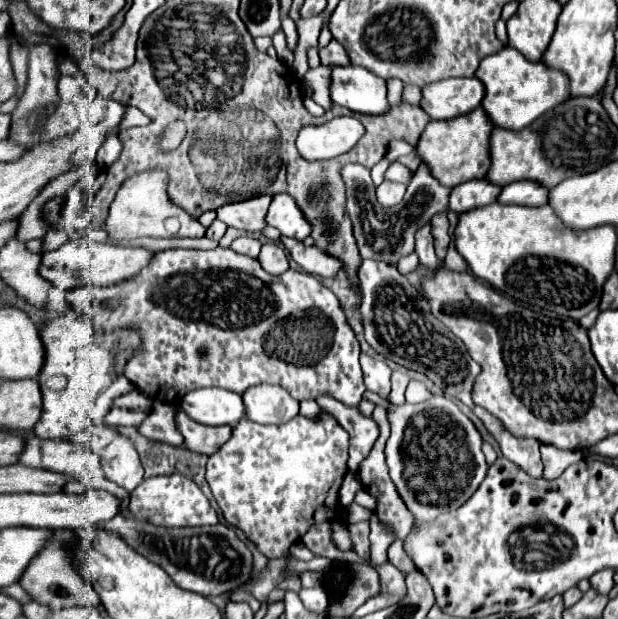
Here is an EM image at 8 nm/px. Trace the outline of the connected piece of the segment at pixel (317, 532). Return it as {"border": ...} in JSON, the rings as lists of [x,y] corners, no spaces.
{"border":[[[315,524],[309,528],[309,532],[301,538],[301,542],[315,554],[325,556],[333,561],[345,561],[347,564],[361,563],[371,566],[370,561],[360,558],[354,551],[341,551],[331,536],[331,524]]]}

